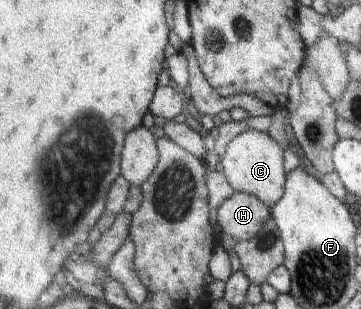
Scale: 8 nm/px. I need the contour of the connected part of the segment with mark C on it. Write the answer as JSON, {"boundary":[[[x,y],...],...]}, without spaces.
{"boundary":[[[249,129],[235,136],[226,146],[220,157],[222,172],[227,176],[233,191],[253,194],[272,208],[286,190],[288,174],[285,171],[283,150],[268,132]]]}

